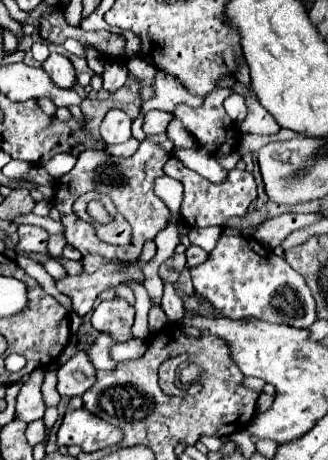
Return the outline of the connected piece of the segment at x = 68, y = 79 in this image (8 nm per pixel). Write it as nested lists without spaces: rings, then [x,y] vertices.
[[[52,52],[48,56],[48,60],[42,64],[42,68],[48,72],[48,76],[56,82],[56,86],[60,88],[72,88],[76,84],[76,74],[74,74],[74,66],[72,62],[62,56]]]

